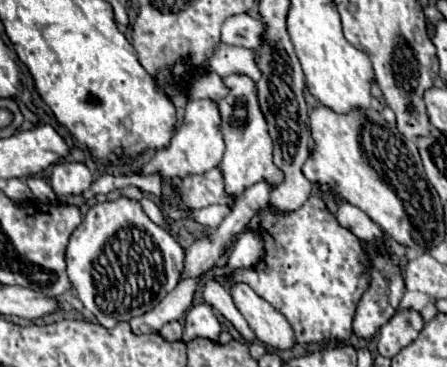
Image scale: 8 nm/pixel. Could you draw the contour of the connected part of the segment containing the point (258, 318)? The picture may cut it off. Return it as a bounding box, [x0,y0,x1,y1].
[230,281,294,349]

